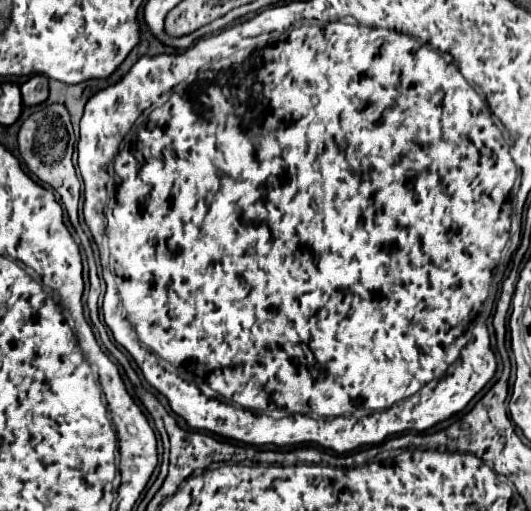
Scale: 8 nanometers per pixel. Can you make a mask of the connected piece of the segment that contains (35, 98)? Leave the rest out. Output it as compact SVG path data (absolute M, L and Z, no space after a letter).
M35 75L29 81L25 81L21 85L21 95L23 95L23 103L27 107L33 105L41 105L43 101L47 101L49 97L49 89L47 89L47 77L43 75Z

